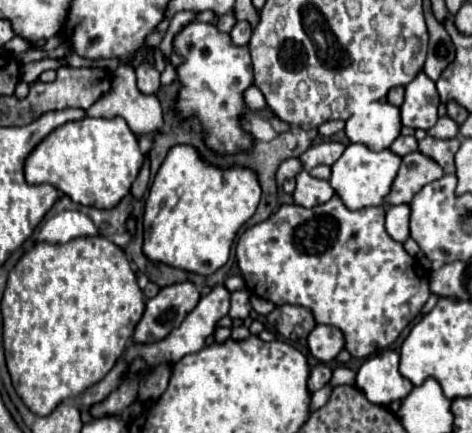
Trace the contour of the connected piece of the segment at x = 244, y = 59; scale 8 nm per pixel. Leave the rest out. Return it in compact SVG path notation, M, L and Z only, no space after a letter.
M190 23L174 39L176 51L186 59L178 69L180 95L176 109L180 115L198 115L206 131L206 145L216 151L238 151L252 143L252 135L240 125L238 115L244 109L242 91L252 83L252 61L248 47L236 47L228 35L216 31L210 23Z

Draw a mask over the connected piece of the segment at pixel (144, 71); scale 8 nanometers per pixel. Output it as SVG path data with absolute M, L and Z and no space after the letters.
M152 59L136 69L136 79L138 79L138 89L144 95L156 95L156 91L160 89L160 73L152 67Z

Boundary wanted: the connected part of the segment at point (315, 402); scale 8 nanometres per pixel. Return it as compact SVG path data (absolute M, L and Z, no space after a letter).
M327 384L322 389L319 389L312 395L312 401L310 401L310 413L316 411L320 407L324 406L332 392L332 388Z

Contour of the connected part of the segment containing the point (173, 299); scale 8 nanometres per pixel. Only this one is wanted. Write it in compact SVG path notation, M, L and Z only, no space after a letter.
M192 281L162 287L156 297L146 301L146 311L134 329L134 341L152 343L164 339L182 323L184 315L188 315L198 301L200 291Z

